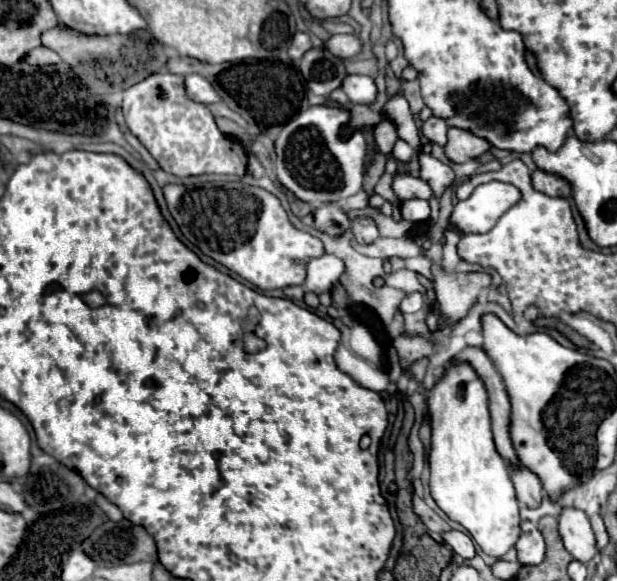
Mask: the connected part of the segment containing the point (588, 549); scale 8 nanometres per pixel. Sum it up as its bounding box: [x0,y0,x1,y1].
[560,507,598,563]

